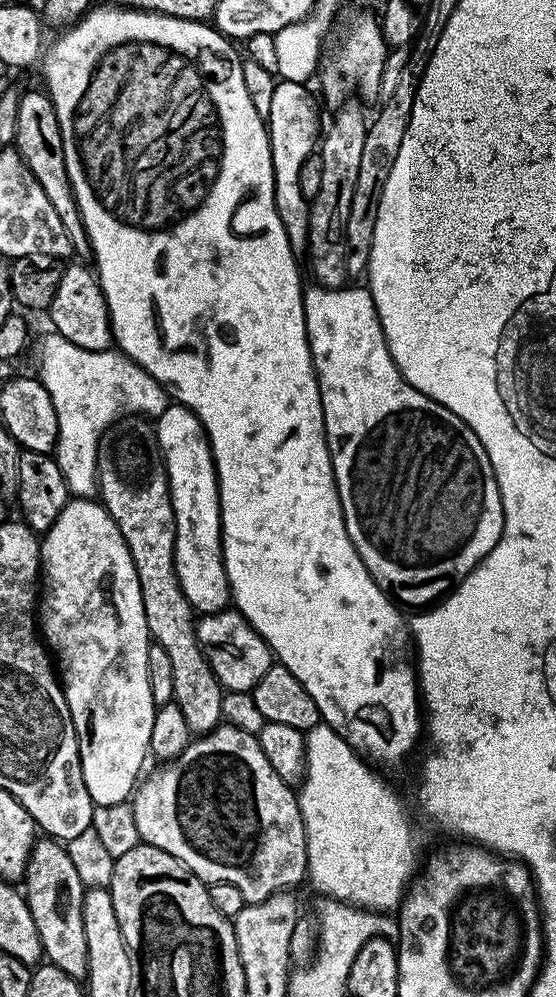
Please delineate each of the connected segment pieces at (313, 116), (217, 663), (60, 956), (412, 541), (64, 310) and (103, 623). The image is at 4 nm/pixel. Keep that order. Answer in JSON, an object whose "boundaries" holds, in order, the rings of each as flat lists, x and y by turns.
{"boundaries":[[[289,80,277,82,270,102,270,114,266,117,273,170,274,206,278,218,282,218,286,238,293,252,297,254,308,251,308,205,310,203,302,194,302,186,298,186,298,174,302,170,302,162,306,162,306,158,313,155,322,132,322,120,320,124,320,116,316,113,316,100,308,93,308,87,307,83,299,84]],[[235,610,201,615,196,621,196,637,221,688,230,692,251,693,274,660,268,643,256,633,254,626,250,626,250,622,246,622,243,614]],[[44,836,32,846,28,869,22,877,22,893,37,926,47,963,58,966,58,970,70,974,70,978,83,981,88,974,88,951,86,930,82,926,86,883,80,876,83,876,82,869,74,866,67,847,54,838]],[[319,286,304,288,304,317,306,318,306,334,312,355,312,364,316,367,316,380,320,383,320,401,324,411,324,433,328,439,328,449,332,459,332,469,336,479,336,489,342,502,342,514,346,522,346,534,350,542,354,542,354,550,362,558,366,570,378,582,382,591,387,592,393,601,401,605,409,604,412,610,420,610,425,606,432,606,441,598,448,595,461,580,464,580,494,550,498,538,502,538,504,529,504,511,502,498,498,490,498,482,494,478,494,470,490,466,490,458,474,430,458,418,446,406,434,402,426,394,422,394,398,370,394,358,388,349,384,331,374,306,374,298,367,287,351,288,322,288]],[[72,264,64,268,58,290,54,290,52,304,46,309,46,316,52,319,51,327,59,336,66,338,66,342,74,342,74,346,82,346,82,350,107,352,113,347,110,314,100,289,100,281,91,267]],[[72,498,68,505,58,514,54,526,43,533,40,540,40,570,42,573,42,595,38,600,38,628,42,639,50,649,55,663,58,665,58,679,64,689,66,706,70,706,70,718,74,722,74,730,78,738,78,750,82,762,82,778,86,782,86,790,95,806,114,806,125,803,133,795,142,773,145,771,144,759,148,756,148,747,157,756,157,761,173,760,187,746,190,733,186,726,186,718,182,710,174,702,156,705,150,694,150,678,148,677,148,645,150,637,146,626,146,610,142,606,142,586,138,582,138,570,134,570,134,558,130,558,130,550,114,522,114,518,104,509,103,503,92,498]]]}

